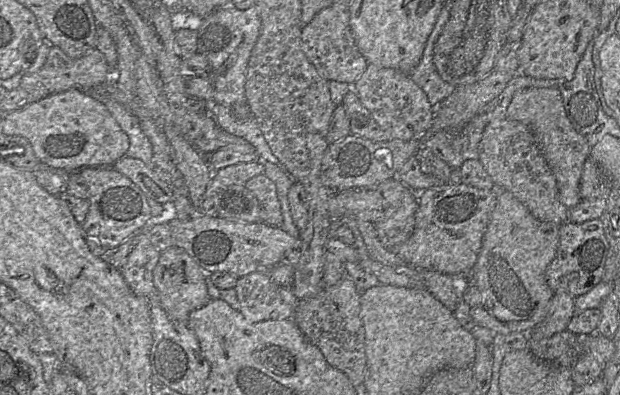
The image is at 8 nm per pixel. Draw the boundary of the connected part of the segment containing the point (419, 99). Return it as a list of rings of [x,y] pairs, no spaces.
[[[368,64],[365,72],[354,83],[354,91],[363,106],[386,132],[389,140],[403,141],[426,139],[435,114],[425,92],[409,77],[398,69],[381,68]]]

